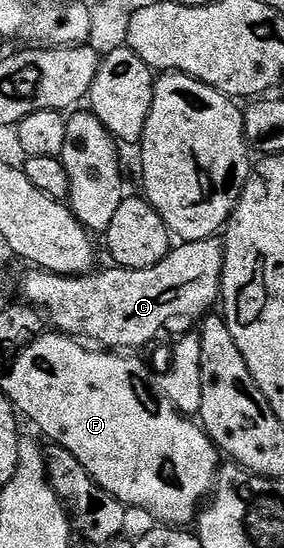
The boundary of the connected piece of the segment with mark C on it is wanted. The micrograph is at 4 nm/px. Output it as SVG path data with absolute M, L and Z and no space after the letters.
M219 237L173 245L168 254L158 264L141 270L111 268L91 274L50 274L39 268L29 269L24 278L24 298L27 305L36 307L46 315L61 334L79 336L92 344L111 348L116 352L136 352L139 346L152 342L160 334L167 322L180 318L183 314L196 314L199 310L208 312L221 301L220 285L224 271L224 244Z

